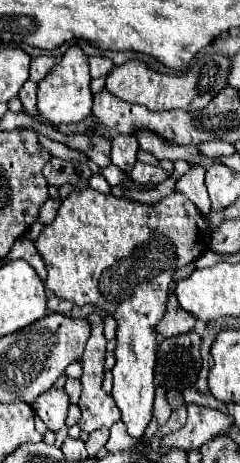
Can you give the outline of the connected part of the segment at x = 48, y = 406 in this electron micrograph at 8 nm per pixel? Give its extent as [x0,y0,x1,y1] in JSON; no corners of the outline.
[33,388,69,432]

